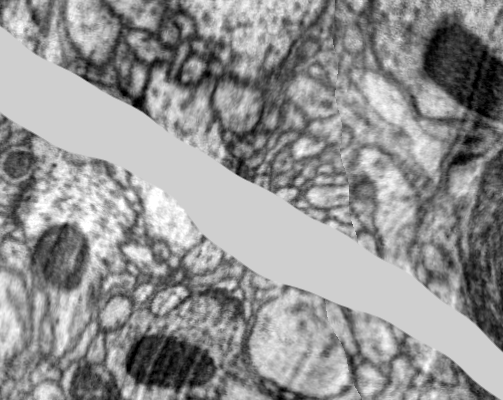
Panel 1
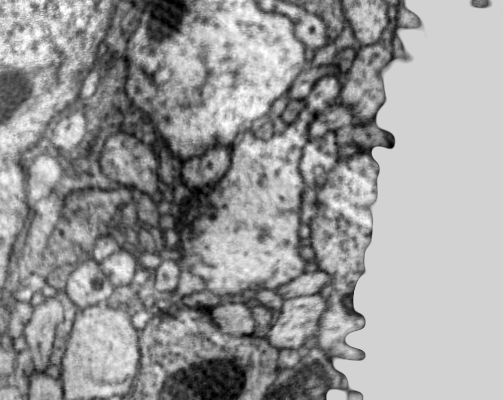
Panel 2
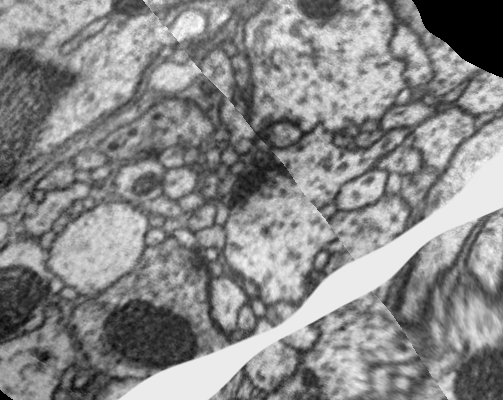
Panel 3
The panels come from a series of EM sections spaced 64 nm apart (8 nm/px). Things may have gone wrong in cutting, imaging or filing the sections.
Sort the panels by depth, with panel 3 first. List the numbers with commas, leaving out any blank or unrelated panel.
3, 2, 1

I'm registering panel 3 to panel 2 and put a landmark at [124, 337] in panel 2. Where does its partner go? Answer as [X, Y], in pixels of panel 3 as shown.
[129, 245]

